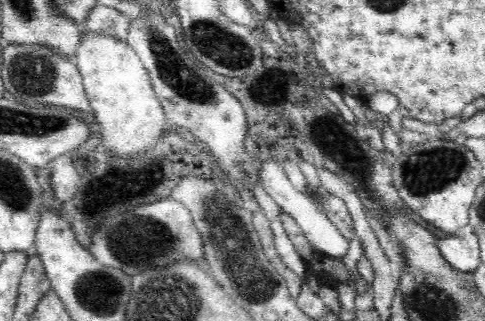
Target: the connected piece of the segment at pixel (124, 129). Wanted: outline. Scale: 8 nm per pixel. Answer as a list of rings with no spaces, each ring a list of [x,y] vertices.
[[[83,32],[74,59],[104,144],[116,155],[137,155],[153,147],[167,128],[167,117],[138,53],[126,41],[105,32]]]

